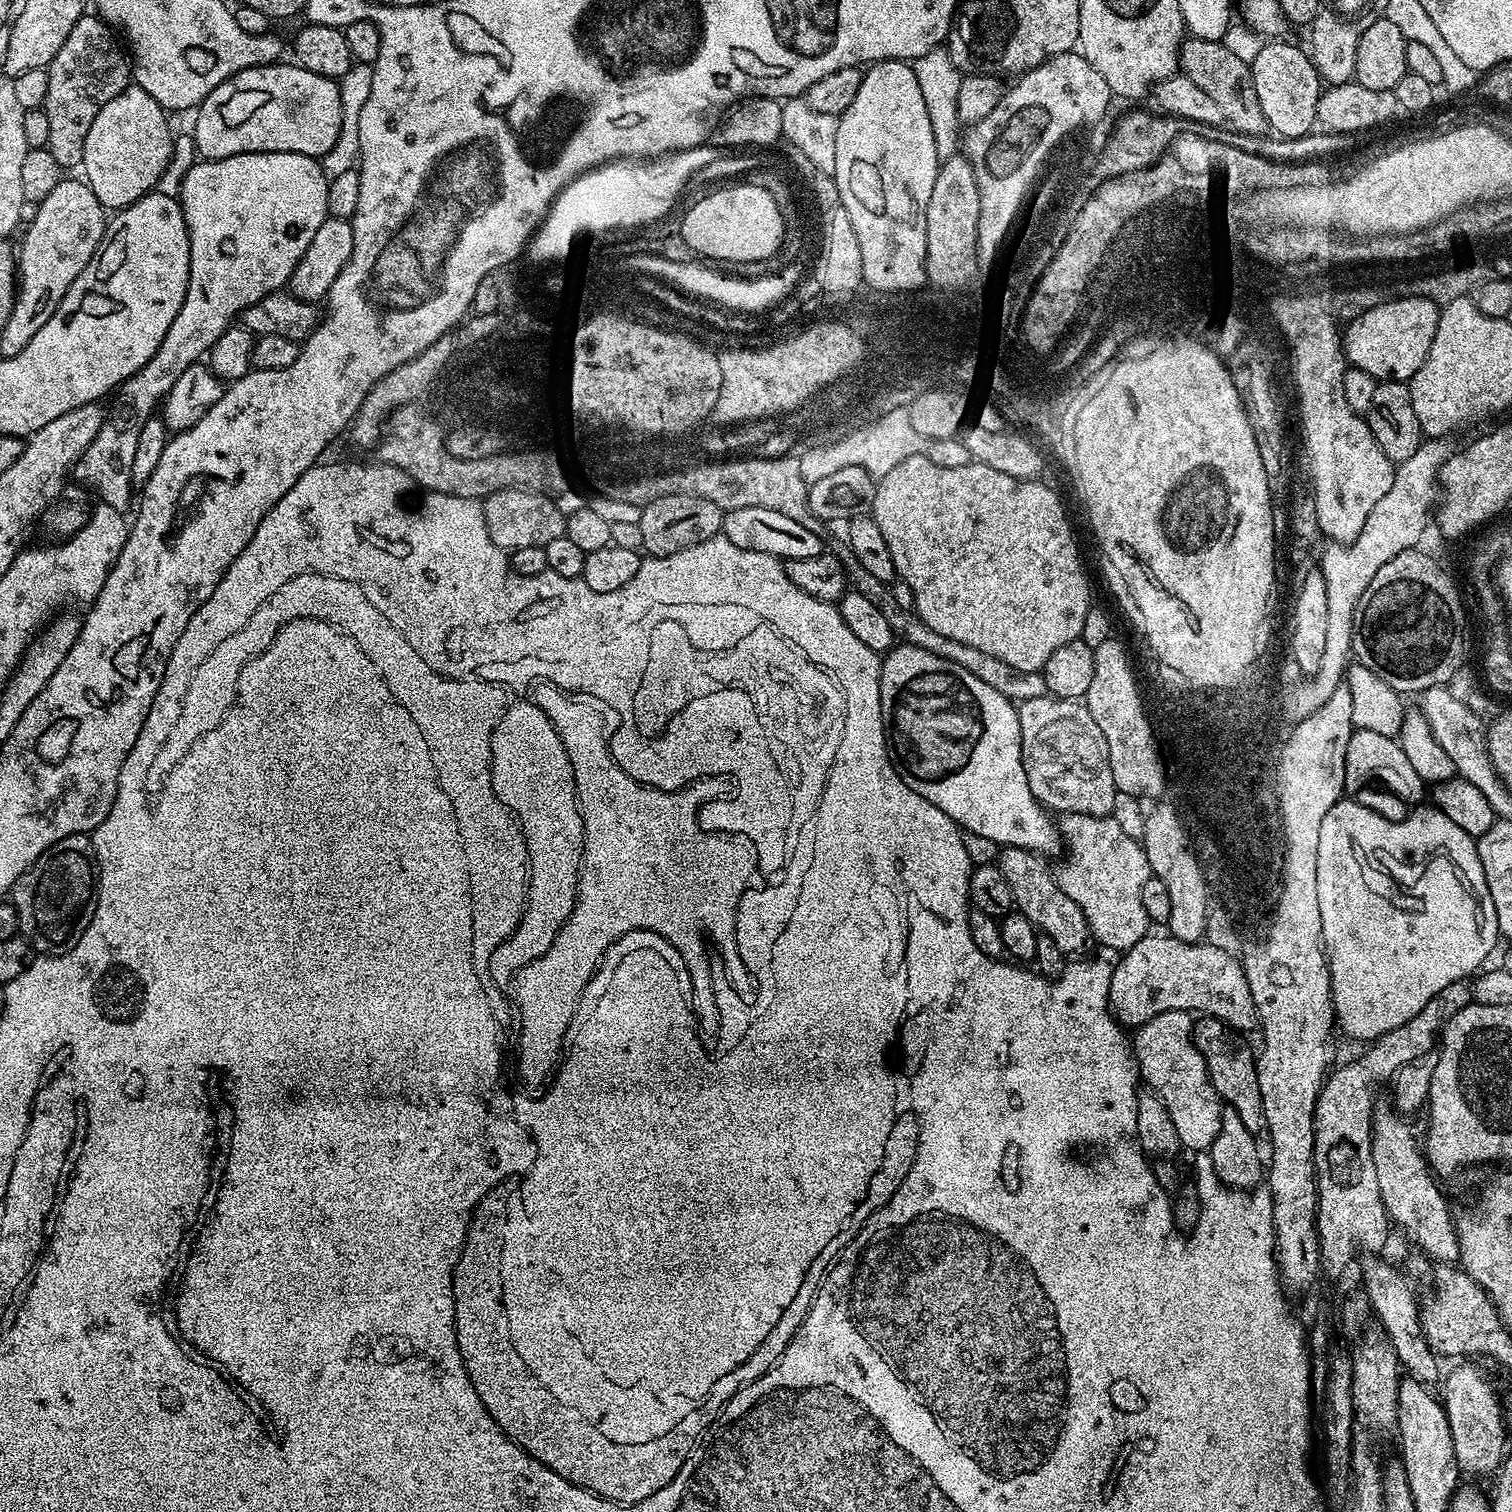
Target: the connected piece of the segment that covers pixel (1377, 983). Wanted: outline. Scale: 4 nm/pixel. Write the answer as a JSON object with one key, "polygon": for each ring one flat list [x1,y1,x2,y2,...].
{"polygon":[[1341,798,1330,810,1326,810,1326,818,1322,818,1322,827,1318,830,1318,914,1322,914,1322,934,1320,935,1324,954,1328,958,1330,982,1332,983,1332,1006,1335,1019,1344,1027,1348,1036,1356,1040,1374,1042,1390,1030,1398,1030,1434,994,1446,990,1454,982,1468,978,1468,975,1491,954,1496,948,1496,940,1501,939,1498,926,1498,914,1494,910,1494,898,1490,898,1490,886,1486,882,1486,874,1479,861,1477,841,1462,826,1450,822,1446,814,1442,814,1435,806,1416,806,1411,809,1405,820,1388,821,1386,817,1371,812,1364,804,1359,804,1356,798]]}

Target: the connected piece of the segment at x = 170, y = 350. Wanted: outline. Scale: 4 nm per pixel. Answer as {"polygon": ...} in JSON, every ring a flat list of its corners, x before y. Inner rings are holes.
{"polygon":[[251,152,250,154,234,154,230,158,222,158,221,160,205,160,201,159,189,169,183,182,181,183,180,209,184,215,184,221,188,227,188,237,190,238,190,278,188,279,188,289,186,290,186,298,182,302,182,306,178,310,178,314,174,318,174,322,170,322,170,330,166,334,166,338,162,342,162,346,158,346,158,350,150,358,150,362,146,362,146,366,142,370,138,370,125,380,119,388,116,389,111,397,112,409,107,409,102,426,98,430,98,434,94,438,94,442,90,442,90,446,86,446,86,450,76,465,70,469,71,479,77,480,84,488,89,488,97,497,95,498,101,504,109,504,114,506,114,510,127,513,128,499,132,496,134,485,132,482,132,467,134,466,134,453,138,447,138,434,142,430,142,426,146,424,148,419,153,416,152,408,161,403,164,397,174,386,174,382,178,382,178,378,182,378,182,370,186,370,191,364,197,363,201,358,207,357,208,349,214,346,214,342,218,342,218,338,222,338,222,334,227,328,233,327,232,320,239,317,251,304,257,304,262,298,266,298,266,294,281,291,287,285,288,280,294,274,294,266,298,266,298,262,302,258,302,254,306,254,306,246,310,246,310,242,314,242,314,234,318,234,318,226,322,226,322,222,329,217,327,206,327,192,329,186,329,177,324,174,324,165,315,156,303,156,302,154,294,154,293,152]]}

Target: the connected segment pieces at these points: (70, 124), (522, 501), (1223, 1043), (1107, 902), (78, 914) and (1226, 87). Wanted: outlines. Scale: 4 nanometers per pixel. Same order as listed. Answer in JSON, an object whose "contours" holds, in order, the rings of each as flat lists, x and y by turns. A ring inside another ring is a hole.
{"contours":[[[96,14,82,15,74,22,74,30,66,34,62,50,54,54,47,69,50,83,46,86,43,106,46,123,50,126,47,149,54,154,62,170,79,169,84,163,86,134,90,134,98,110,102,110,110,98,118,98,122,90,130,87,134,72,117,33]],[[507,488,488,496,483,503,488,536,492,544,504,551,527,546,546,546,567,535,567,513,560,510,553,497,522,488]],[[1201,1015,1192,1026,1192,1040,1208,1067,1208,1077,1214,1090,1227,1107,1234,1109,1238,1118,1246,1122,1246,1130,1254,1134,1265,1127,1262,1090,1258,1090,1256,1073,1257,1053,1243,1040,1239,1031,1230,1028,1216,1017]],[[1070,812,1059,817,1058,827,1063,851,1068,851,1064,865,1055,873,1062,890,1081,907,1095,942,1097,940,1108,948,1131,948,1150,932,1150,921,1145,907,1142,906,1142,886,1146,886,1153,875,1143,843,1124,833,1122,826,1111,815,1087,816]],[[70,834,50,846,17,878,10,902,18,910,19,935,32,945,33,953,63,956,82,938,94,914,97,866,92,837]],[[1189,37,1180,45,1181,73,1186,75,1196,86,1201,87,1214,102,1221,107,1225,121,1231,129,1250,135,1268,134,1271,131,1269,120,1262,113,1261,103,1254,90,1252,69,1245,60,1225,43,1214,40]]]}

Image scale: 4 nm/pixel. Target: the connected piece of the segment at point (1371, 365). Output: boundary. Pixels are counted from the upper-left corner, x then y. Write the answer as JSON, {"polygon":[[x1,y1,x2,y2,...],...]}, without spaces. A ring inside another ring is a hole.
{"polygon":[[1400,294,1397,300,1385,298,1380,304,1354,320,1347,321,1342,332,1344,359,1351,367,1366,370,1378,382,1381,380,1409,381,1426,362,1434,330,1438,330,1440,308,1426,297]]}

